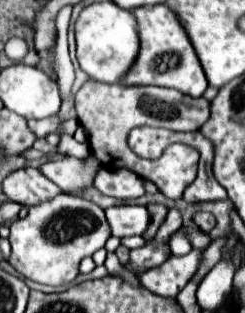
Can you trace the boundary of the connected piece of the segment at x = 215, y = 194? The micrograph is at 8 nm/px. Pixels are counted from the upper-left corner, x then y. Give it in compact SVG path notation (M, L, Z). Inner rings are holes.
M173 131L173 141L181 141L199 149L200 159L195 181L187 187L183 199L187 203L203 203L203 201L225 201L227 191L217 183L213 175L213 143L211 139L201 137L201 131L195 133L177 133Z

